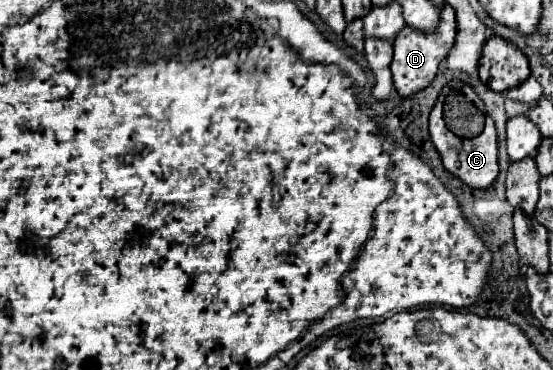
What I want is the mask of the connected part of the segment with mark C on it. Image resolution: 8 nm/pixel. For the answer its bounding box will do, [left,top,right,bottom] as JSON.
[430,99,498,189]

